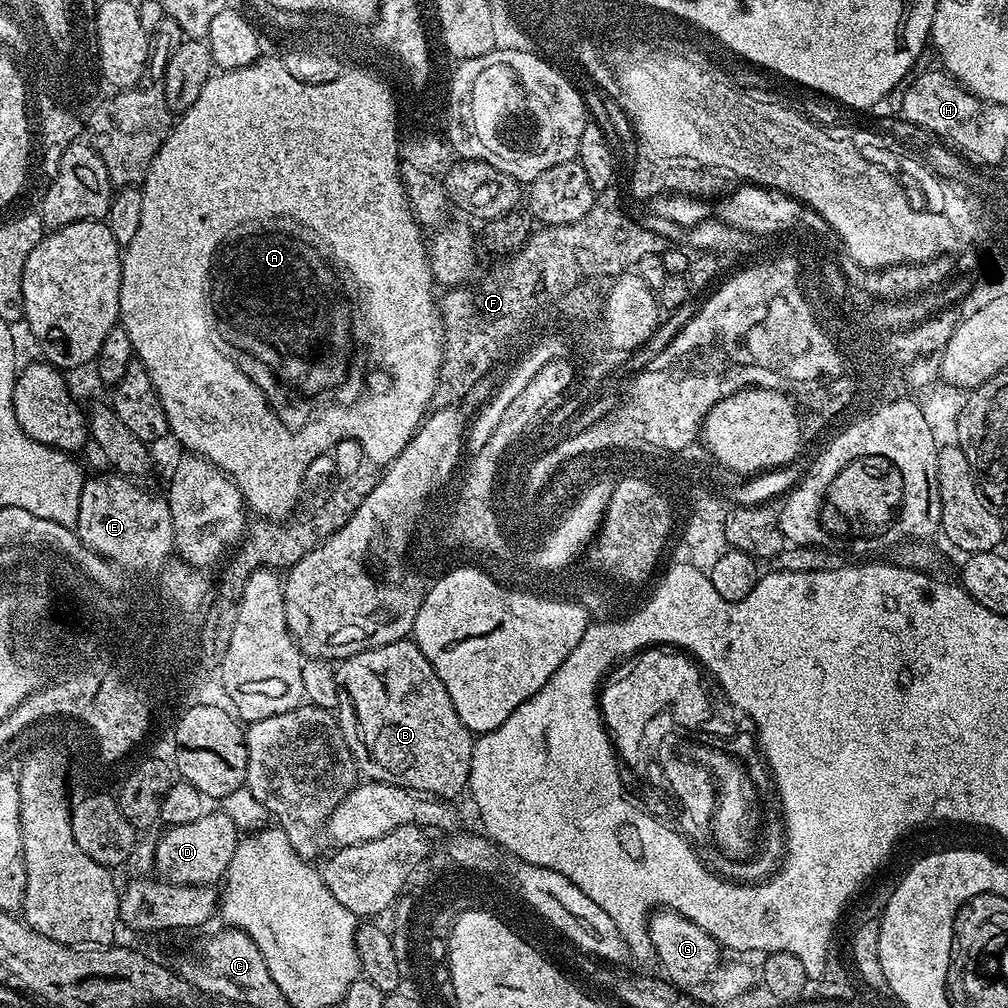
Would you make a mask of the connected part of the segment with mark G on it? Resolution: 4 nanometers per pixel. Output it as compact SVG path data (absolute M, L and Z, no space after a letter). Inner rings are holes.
M656 910L649 915L648 933L655 959L664 967L663 975L681 990L690 990L695 984L707 985L713 973L722 964L722 946L702 926L671 910Z

